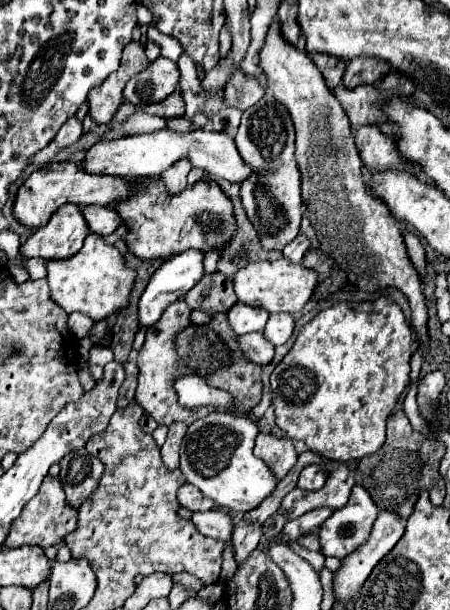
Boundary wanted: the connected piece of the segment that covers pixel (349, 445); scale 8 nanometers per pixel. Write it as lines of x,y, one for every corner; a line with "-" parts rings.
380,297
372,303
342,301
320,311
300,329
292,349
270,375
276,425
286,437
304,441
310,451
328,461
346,463
350,459
362,459
376,453
384,445
386,419
410,381
410,357
414,351
412,343
412,329
406,323
402,309
388,297

